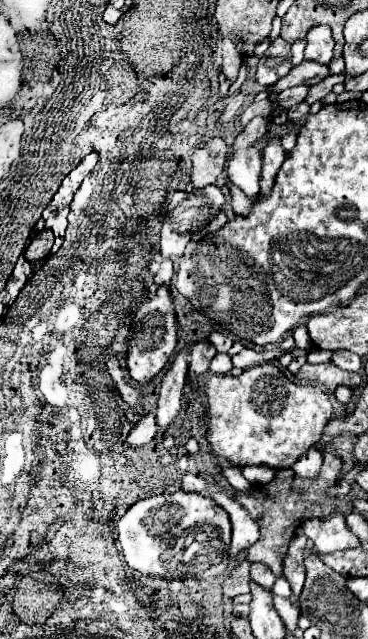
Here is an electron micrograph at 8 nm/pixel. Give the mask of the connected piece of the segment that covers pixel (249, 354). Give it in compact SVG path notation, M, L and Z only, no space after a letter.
M244 348L240 354L232 356L232 364L234 364L236 368L246 370L246 368L256 366L256 364L260 364L260 362L268 362L268 360L272 358L272 354L276 354L276 352L256 352L256 350Z

